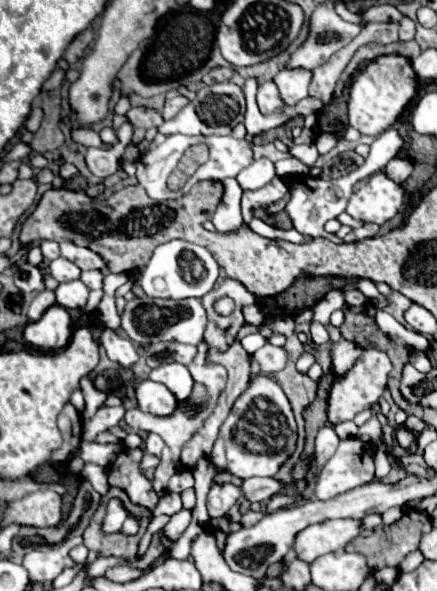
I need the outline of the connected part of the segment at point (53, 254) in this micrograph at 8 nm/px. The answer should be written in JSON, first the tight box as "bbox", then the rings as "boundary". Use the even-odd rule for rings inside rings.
{"bbox":[40,241,60,261],"boundary":[[[42,241],[40,249],[42,249],[42,255],[44,255],[46,261],[52,261],[52,259],[60,257],[60,249],[58,249],[56,241]]]}

